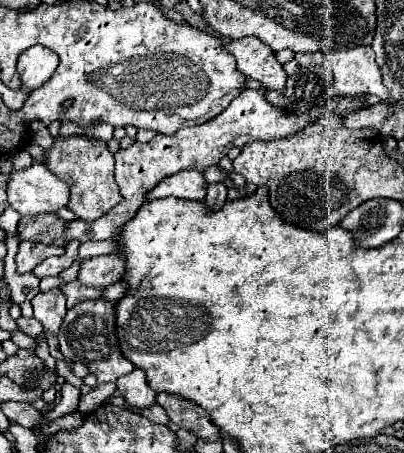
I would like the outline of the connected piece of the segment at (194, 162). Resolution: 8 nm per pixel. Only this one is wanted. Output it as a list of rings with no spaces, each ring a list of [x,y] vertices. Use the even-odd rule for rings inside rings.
[[[264,88],[260,90],[244,90],[240,96],[236,96],[230,106],[218,114],[216,118],[200,124],[200,126],[186,126],[176,130],[176,134],[172,136],[164,136],[164,134],[156,134],[152,138],[152,142],[134,142],[130,148],[120,148],[114,158],[116,158],[116,184],[120,194],[124,196],[124,200],[112,208],[106,216],[86,222],[86,220],[72,220],[66,222],[66,232],[64,238],[66,242],[70,240],[78,240],[78,242],[88,242],[88,240],[108,240],[118,236],[118,232],[122,230],[122,224],[126,224],[126,220],[130,220],[138,208],[146,202],[146,194],[150,192],[150,188],[154,188],[154,184],[158,184],[162,178],[172,176],[180,170],[200,170],[204,172],[208,166],[218,164],[218,160],[222,156],[228,154],[228,150],[232,146],[244,146],[246,142],[254,142],[254,140],[278,140],[284,136],[290,136],[298,130],[302,130],[304,126],[308,126],[310,122],[314,122],[320,116],[326,114],[338,114],[338,116],[346,116],[358,108],[362,108],[362,96],[350,98],[350,100],[342,100],[342,98],[334,98],[332,102],[328,102],[328,106],[324,108],[316,108],[312,112],[306,112],[306,116],[286,116],[286,112],[278,112],[278,108],[274,108],[270,102],[266,102],[264,98]]]

